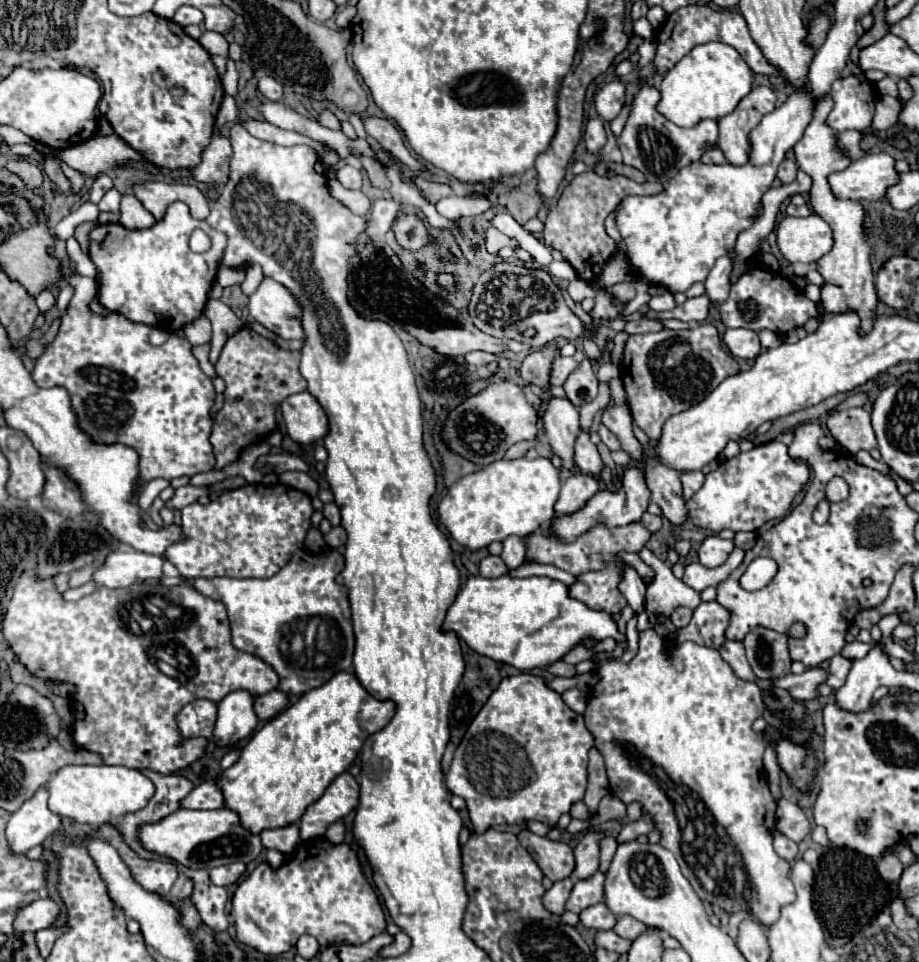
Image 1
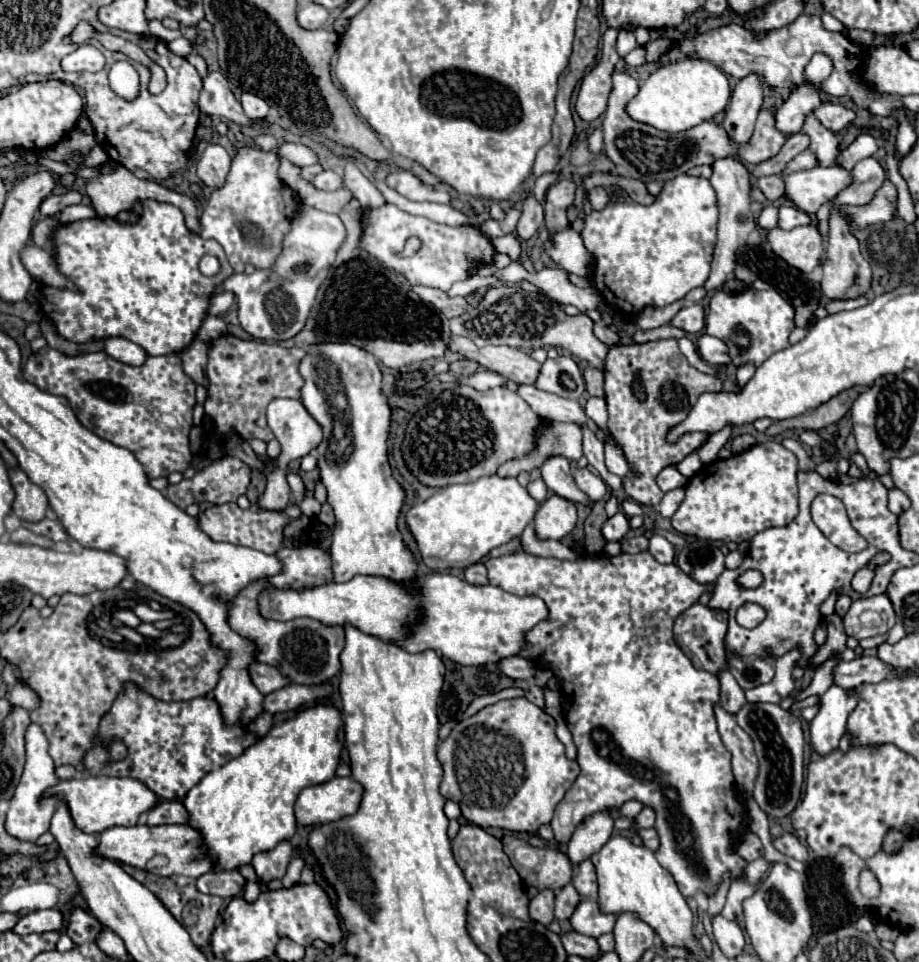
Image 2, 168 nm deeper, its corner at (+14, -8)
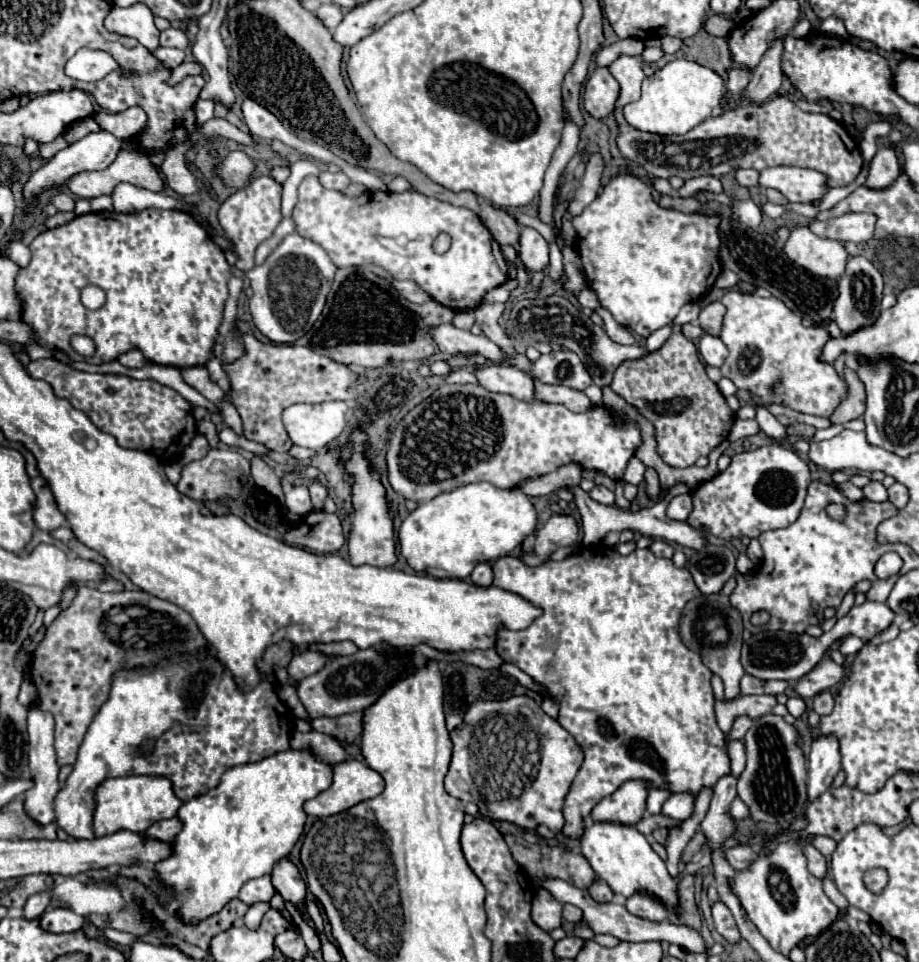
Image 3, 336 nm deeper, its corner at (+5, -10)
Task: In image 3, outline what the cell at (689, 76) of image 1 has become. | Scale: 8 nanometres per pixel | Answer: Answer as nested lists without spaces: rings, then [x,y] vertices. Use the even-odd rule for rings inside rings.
[[[673,60],[665,64],[661,70],[657,70],[653,76],[643,80],[641,98],[637,102],[623,106],[623,116],[631,128],[641,132],[651,132],[659,136],[687,134],[705,118],[719,112],[723,88],[723,78],[713,70],[697,62]]]

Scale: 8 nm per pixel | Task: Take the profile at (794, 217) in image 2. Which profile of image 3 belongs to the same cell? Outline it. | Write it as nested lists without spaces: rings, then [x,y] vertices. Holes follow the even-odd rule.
[[[849,212],[839,218],[829,218],[823,222],[813,220],[809,224],[809,230],[821,238],[827,240],[839,240],[839,242],[867,242],[873,238],[875,228],[875,216],[873,214],[857,214]]]

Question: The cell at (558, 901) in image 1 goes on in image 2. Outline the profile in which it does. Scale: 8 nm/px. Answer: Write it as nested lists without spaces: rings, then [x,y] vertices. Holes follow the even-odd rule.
[[[542,890],[530,900],[530,918],[548,926],[554,920],[554,892]]]

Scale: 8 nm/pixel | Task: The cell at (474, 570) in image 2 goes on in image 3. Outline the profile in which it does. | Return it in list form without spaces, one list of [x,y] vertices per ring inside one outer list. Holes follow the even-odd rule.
[[[477,564],[471,572],[471,580],[477,586],[491,586],[493,582],[493,572],[491,572],[491,564]]]

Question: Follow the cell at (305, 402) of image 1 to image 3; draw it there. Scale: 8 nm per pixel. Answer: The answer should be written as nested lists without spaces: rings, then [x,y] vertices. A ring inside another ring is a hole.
[[[347,402],[293,404],[283,412],[283,424],[293,444],[303,448],[323,448],[343,432],[347,414]]]

